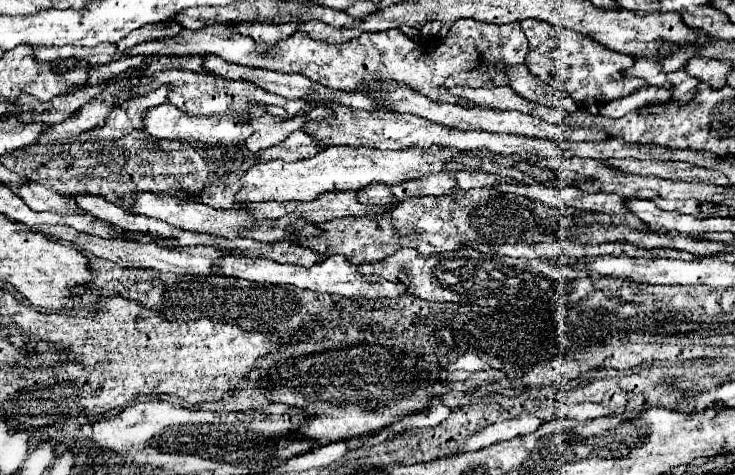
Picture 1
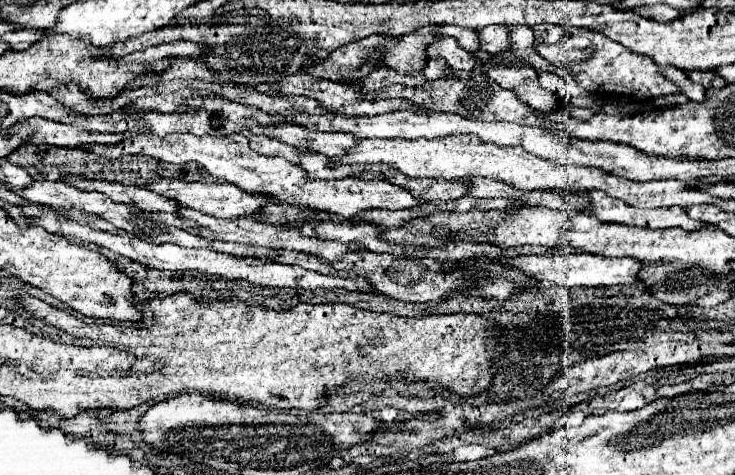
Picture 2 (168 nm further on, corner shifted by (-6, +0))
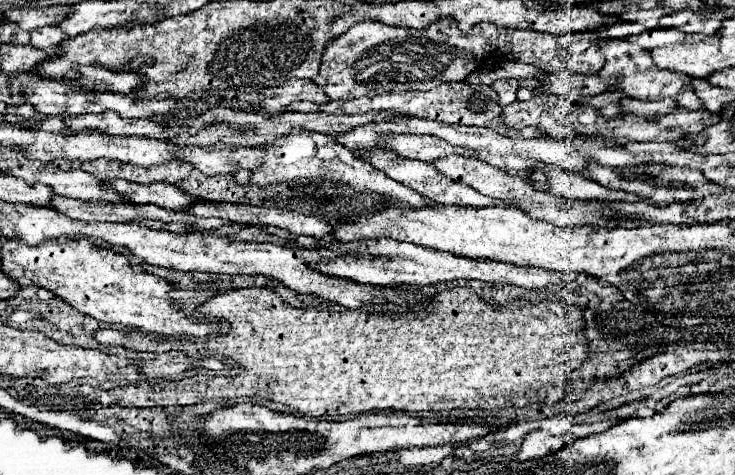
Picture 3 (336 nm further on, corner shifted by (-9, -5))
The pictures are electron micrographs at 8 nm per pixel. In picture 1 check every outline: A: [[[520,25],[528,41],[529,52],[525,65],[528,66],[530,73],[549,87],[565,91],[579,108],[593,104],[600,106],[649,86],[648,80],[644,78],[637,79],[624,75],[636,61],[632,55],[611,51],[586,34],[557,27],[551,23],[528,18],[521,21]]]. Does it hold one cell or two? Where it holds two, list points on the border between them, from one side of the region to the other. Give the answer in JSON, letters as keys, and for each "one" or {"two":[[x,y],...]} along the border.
{"A":"one"}

